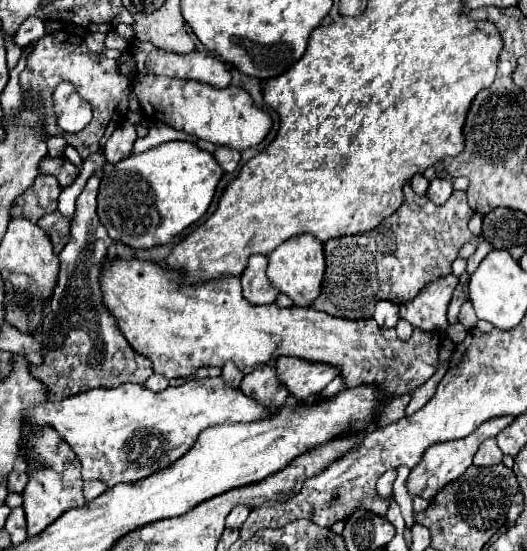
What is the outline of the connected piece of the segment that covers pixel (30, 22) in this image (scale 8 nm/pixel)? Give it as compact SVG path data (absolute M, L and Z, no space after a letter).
M30 17L26 19L20 29L18 29L18 35L16 35L16 43L20 47L26 47L30 43L36 43L38 39L42 39L46 35L46 25L40 17Z

